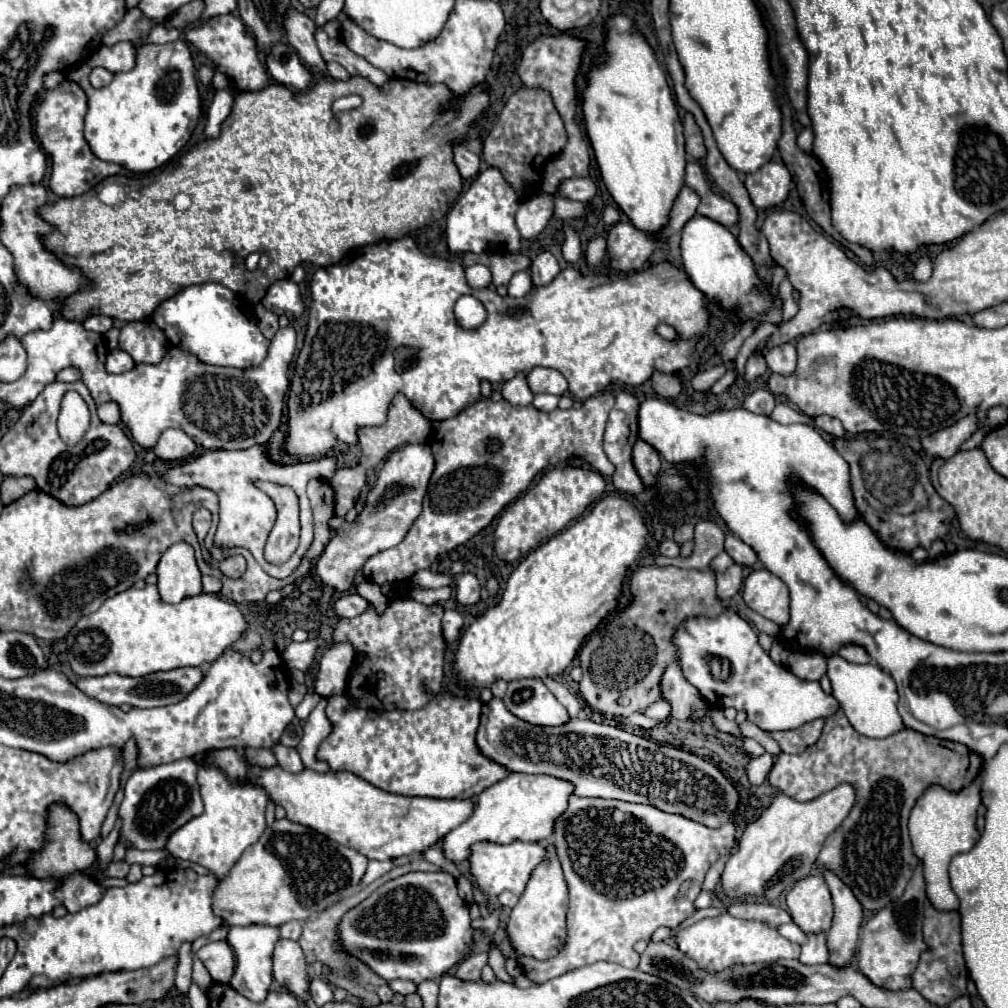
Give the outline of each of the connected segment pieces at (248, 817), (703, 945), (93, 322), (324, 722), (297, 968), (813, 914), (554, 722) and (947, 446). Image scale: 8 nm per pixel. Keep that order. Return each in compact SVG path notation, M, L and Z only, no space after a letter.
M198 764L198 784L204 802L204 812L188 820L178 830L174 830L168 836L164 848L172 856L200 864L214 872L218 878L224 878L230 872L230 868L238 862L242 852L254 842L258 842L258 838L266 830L264 810L268 794L262 786L254 784L252 780L232 782L224 770L210 768L204 764Z
M728 912L704 918L688 928L676 932L676 944L680 952L690 956L698 968L708 972L722 972L734 964L756 964L756 962L774 962L780 958L798 958L800 946L782 938L776 928L758 920L742 920L734 918Z
M90 316L84 322L84 328L92 330L92 332L98 332L98 334L104 334L112 328L112 318L108 318L108 316Z
M322 698L318 702L318 706L310 712L308 720L304 722L304 736L300 740L300 744L296 746L304 766L308 770L314 770L314 772L328 772L330 766L326 762L318 762L316 760L316 750L320 746L320 742L332 732L332 726L324 714L324 708L326 708L326 698Z
M280 938L276 942L274 950L274 978L286 986L294 996L304 998L308 1004L312 1004L310 992L308 992L308 972L306 972L306 960L302 954L302 948L294 940Z
M806 876L786 894L792 920L806 932L828 932L832 924L832 898L822 876Z
M538 678L508 682L504 704L520 720L536 726L562 726L570 720L566 708Z
M968 414L966 418L958 420L956 424L938 430L936 434L930 434L922 440L924 450L934 458L934 456L942 456L944 460L952 458L960 446L976 432L978 428L978 416L976 414Z

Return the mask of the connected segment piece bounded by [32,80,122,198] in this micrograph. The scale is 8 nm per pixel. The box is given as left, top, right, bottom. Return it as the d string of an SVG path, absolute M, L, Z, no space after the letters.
M64 80L54 90L46 90L38 100L34 102L34 134L42 146L42 150L50 156L50 190L60 198L80 196L86 194L90 188L94 188L98 182L102 182L108 176L120 174L122 166L104 162L96 158L84 140L84 114L88 110L88 98L84 90L72 82Z

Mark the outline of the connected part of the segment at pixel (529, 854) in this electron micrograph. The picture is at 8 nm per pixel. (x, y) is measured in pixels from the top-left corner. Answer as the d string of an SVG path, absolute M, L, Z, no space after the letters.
M476 842L470 846L470 874L476 880L478 888L486 896L498 896L504 890L514 892L520 896L524 892L524 886L536 868L536 864L542 862L546 854L546 848L540 844L528 844L528 842L512 842L512 844L492 844L492 842Z

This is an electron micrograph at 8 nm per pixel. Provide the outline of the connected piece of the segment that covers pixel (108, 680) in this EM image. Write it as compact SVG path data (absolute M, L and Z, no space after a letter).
M176 668L170 672L154 672L142 678L128 678L128 676L120 676L120 674L106 674L106 676L98 676L98 678L80 678L76 682L78 690L82 690L86 696L110 704L110 706L122 706L122 704L130 704L134 708L156 708L156 706L168 706L168 704L176 704L180 702L188 692L192 692L200 678L202 678L202 670L200 668Z

